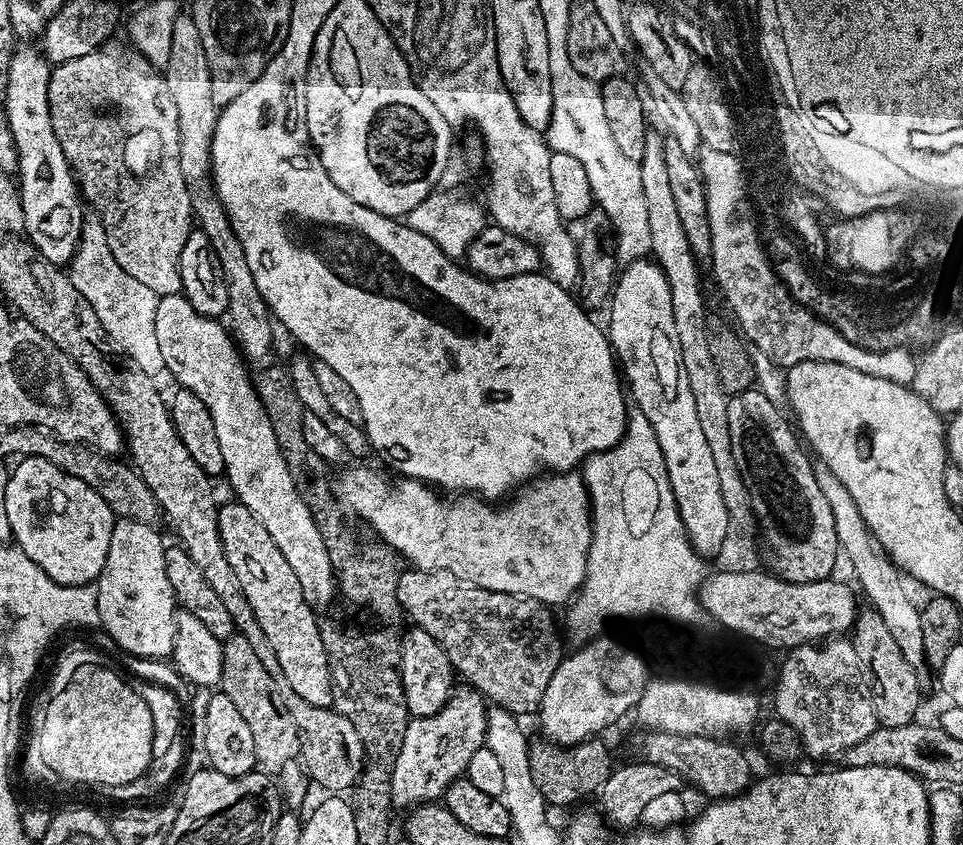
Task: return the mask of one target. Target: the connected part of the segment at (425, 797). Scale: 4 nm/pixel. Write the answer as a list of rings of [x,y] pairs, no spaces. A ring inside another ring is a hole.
[[[460,687],[453,691],[452,697],[446,702],[446,706],[442,706],[442,710],[438,710],[438,714],[409,719],[406,738],[402,738],[402,750],[392,767],[392,803],[397,809],[411,810],[421,804],[439,801],[446,789],[467,773],[470,758],[474,758],[474,754],[485,747],[488,739],[489,705],[475,688]]]

